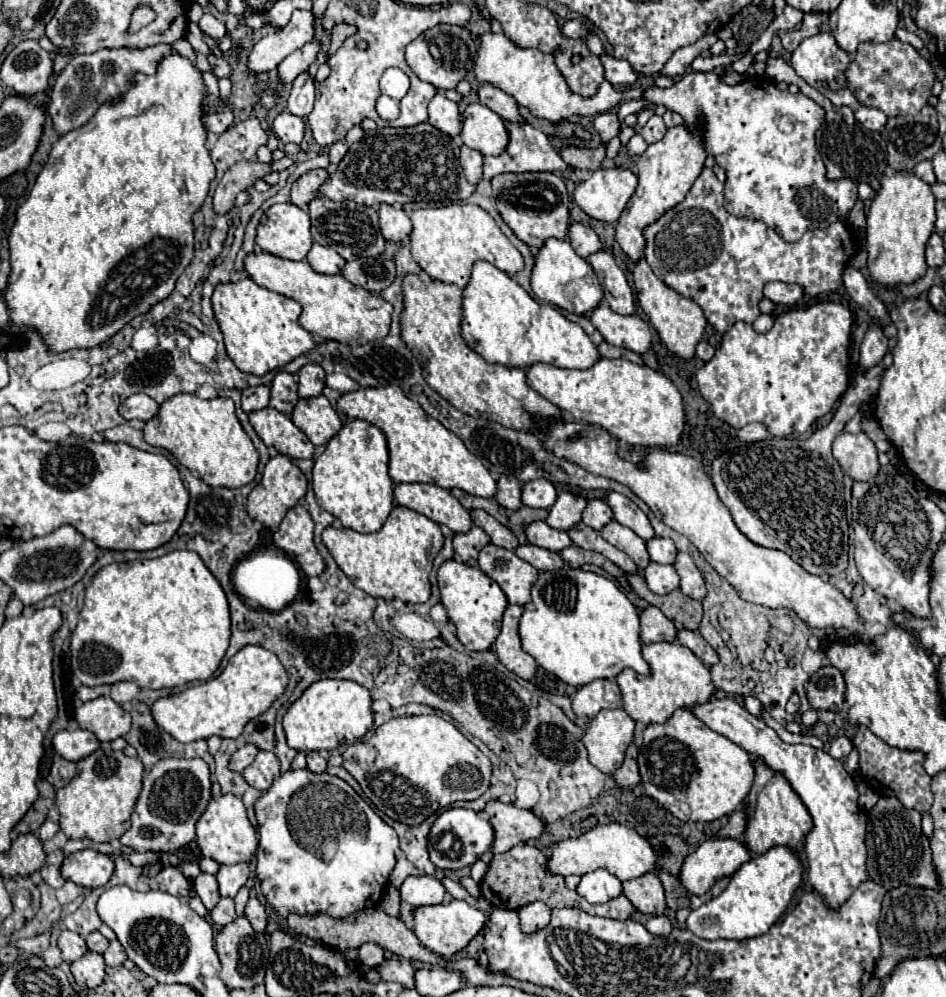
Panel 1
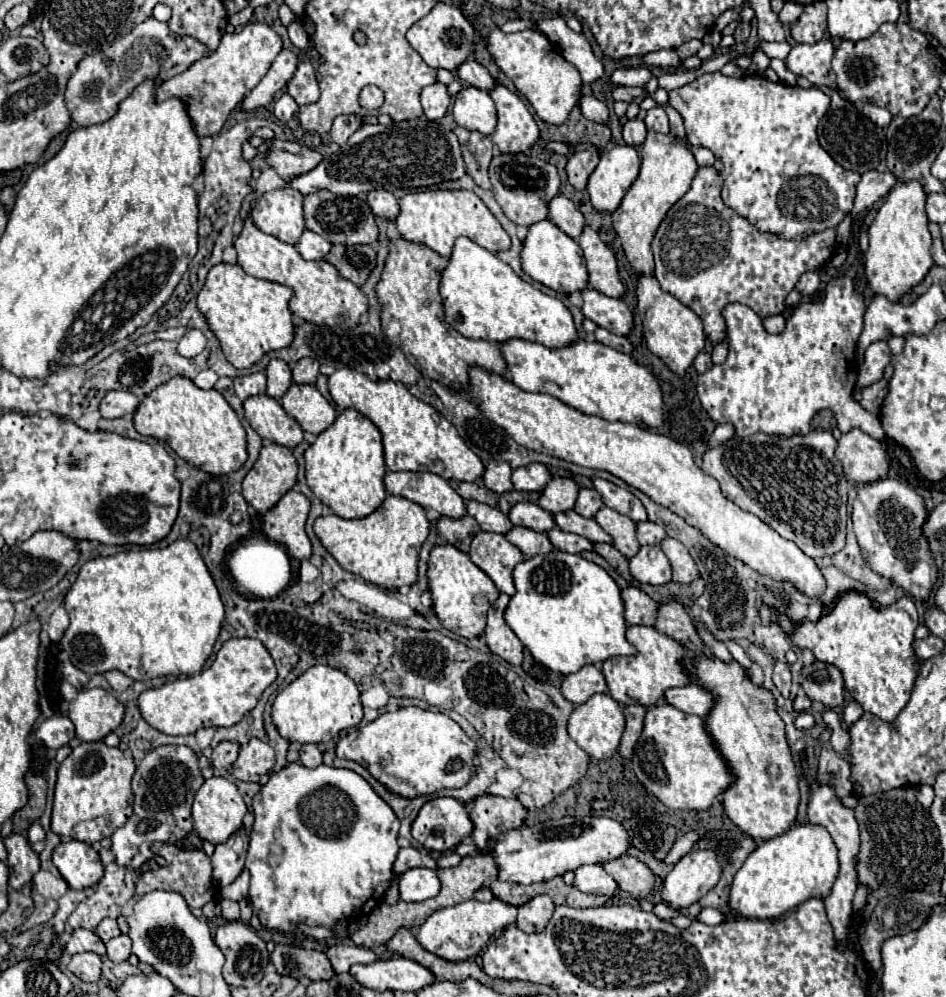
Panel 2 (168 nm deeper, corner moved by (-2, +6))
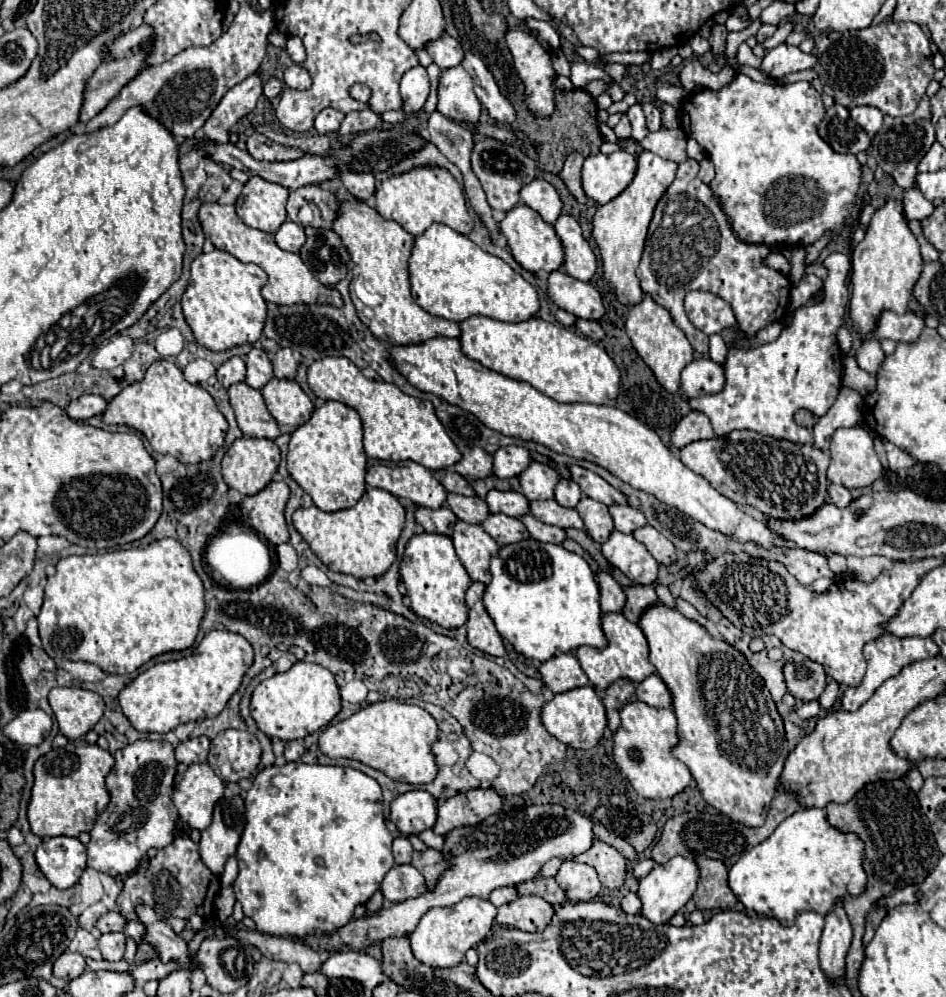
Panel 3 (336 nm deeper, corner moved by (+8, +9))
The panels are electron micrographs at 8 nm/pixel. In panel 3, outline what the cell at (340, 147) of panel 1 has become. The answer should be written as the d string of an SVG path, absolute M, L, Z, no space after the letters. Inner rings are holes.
M326 108L322 110L318 116L316 116L316 122L314 122L314 128L318 130L318 134L336 134L340 124L344 120L344 114L340 110L334 110L334 108Z

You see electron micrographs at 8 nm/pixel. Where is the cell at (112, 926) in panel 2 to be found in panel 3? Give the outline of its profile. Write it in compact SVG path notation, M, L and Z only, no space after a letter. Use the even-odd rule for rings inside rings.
M108 912L108 914L104 914L102 918L98 918L98 922L96 922L96 928L100 930L100 932L122 932L122 926L124 926L124 918L122 918L122 914L120 912Z

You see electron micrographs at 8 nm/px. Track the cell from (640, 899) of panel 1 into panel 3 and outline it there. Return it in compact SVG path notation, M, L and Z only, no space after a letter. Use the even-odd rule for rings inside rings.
M594 840L594 846L590 850L586 850L584 854L580 854L576 858L576 862L584 862L584 864L592 866L598 872L600 882L610 890L618 890L624 886L626 858L616 848L600 842L600 840Z

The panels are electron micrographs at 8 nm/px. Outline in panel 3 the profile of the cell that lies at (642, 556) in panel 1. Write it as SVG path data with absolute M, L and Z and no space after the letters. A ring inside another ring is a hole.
M584 496L578 506L576 506L580 518L584 520L584 526L586 526L586 532L598 542L598 544L604 544L612 530L614 530L614 522L612 522L612 516L608 512L608 506L598 502L598 500L592 500L588 496Z

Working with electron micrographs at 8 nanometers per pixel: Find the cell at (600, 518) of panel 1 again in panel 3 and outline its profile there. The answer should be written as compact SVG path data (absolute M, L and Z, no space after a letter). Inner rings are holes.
M560 480L556 486L556 502L566 508L576 508L582 498L582 490L574 480Z

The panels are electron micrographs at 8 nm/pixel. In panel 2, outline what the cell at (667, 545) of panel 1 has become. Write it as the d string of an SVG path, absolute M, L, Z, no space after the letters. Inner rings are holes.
M652 521L636 523L636 539L640 545L658 545L664 537L666 537L666 531L662 525Z

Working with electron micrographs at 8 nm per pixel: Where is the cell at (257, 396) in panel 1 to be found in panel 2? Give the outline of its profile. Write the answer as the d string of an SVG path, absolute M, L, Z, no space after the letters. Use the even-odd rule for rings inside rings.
M252 373L244 377L234 377L234 391L238 399L246 399L252 395L260 395L266 391L266 375L264 373Z

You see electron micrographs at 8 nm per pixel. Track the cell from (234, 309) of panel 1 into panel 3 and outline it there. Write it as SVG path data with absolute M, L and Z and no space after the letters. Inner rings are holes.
M222 250L200 254L192 262L192 276L182 296L182 310L196 336L196 342L212 352L222 352L260 340L268 316L268 306L262 298L262 288L266 282L268 276L262 268L242 264Z

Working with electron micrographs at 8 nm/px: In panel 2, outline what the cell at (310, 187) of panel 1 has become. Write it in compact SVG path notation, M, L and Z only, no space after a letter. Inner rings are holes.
M274 137L270 141L266 161L270 167L276 169L276 173L284 181L288 181L296 175L302 175L302 173L308 173L310 169L314 169L322 161L322 155L296 141L286 141L286 139Z

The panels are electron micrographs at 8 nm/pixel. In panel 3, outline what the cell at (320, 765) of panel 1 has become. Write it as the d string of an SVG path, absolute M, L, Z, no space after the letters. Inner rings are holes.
M292 740L292 742L286 742L284 758L286 758L286 760L300 760L304 752L306 752L306 748L302 746L302 742L300 742L300 740Z

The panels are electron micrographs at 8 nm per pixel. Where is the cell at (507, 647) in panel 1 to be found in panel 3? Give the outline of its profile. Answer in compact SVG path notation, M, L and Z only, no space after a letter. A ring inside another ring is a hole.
M472 582L470 590L466 592L466 604L470 608L468 618L468 642L470 646L478 648L484 654L490 656L506 656L506 648L502 642L502 636L498 634L494 620L490 614L486 614L486 608L482 604L482 596L486 592L486 584Z

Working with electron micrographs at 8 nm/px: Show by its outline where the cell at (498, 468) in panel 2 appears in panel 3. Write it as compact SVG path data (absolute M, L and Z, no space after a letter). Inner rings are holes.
M470 448L462 454L462 460L454 466L458 474L462 474L466 480L482 480L492 476L492 456L486 454L482 448Z

